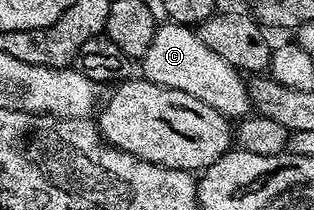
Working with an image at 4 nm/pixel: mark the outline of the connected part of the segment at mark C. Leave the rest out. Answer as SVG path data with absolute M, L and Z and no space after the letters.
M165 21L158 26L147 53L139 61L139 71L142 71L140 74L144 78L150 79L155 85L179 89L183 93L191 93L191 97L199 97L199 101L203 101L203 105L211 105L211 109L219 109L219 113L223 113L225 118L230 121L241 119L248 111L251 111L249 88L246 80L241 80L244 79L242 72L227 61L223 61L223 57L219 57L219 53L211 53L211 49L207 49L207 45L203 45L196 30L184 23Z

